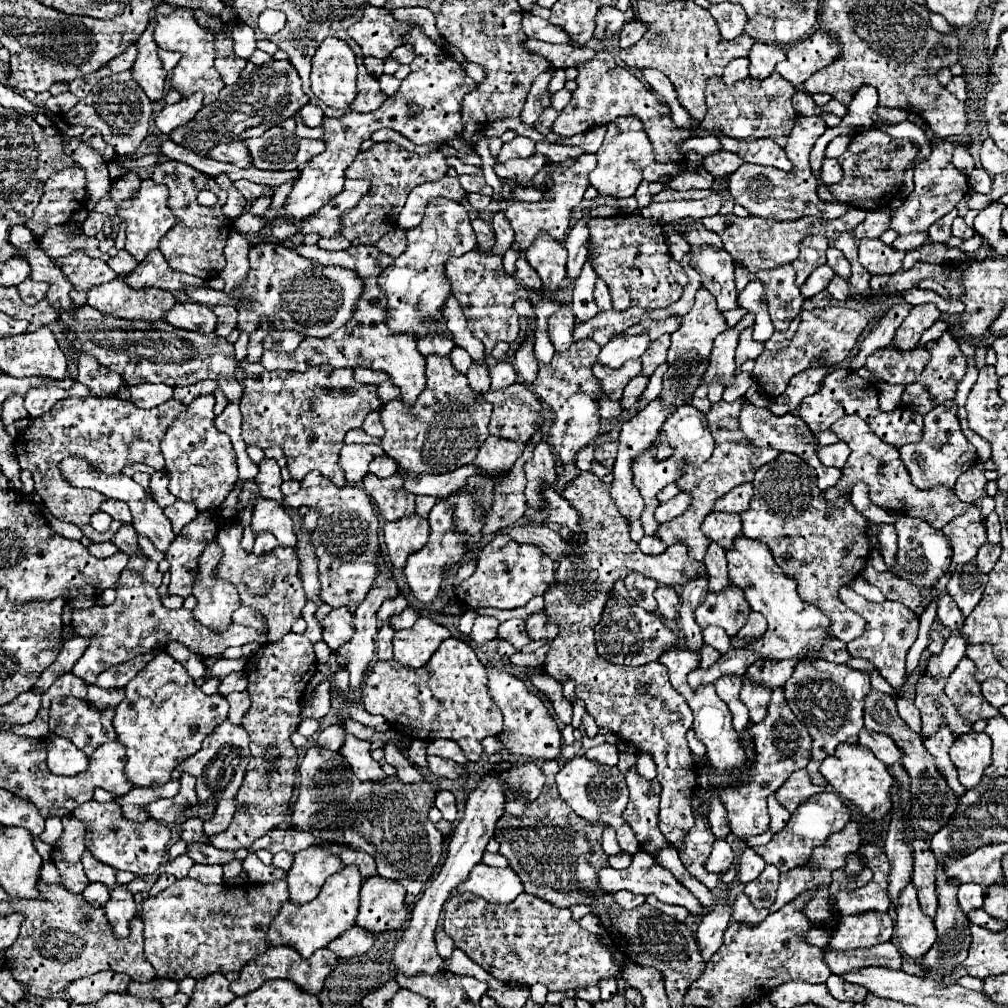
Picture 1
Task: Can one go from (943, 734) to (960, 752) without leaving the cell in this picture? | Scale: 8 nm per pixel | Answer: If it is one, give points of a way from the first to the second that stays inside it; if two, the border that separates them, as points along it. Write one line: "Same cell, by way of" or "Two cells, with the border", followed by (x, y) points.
Two cells, with the border (955, 737), (954, 743), (949, 749), (949, 755), (955, 769), (958, 771), (959, 781), (967, 790)

